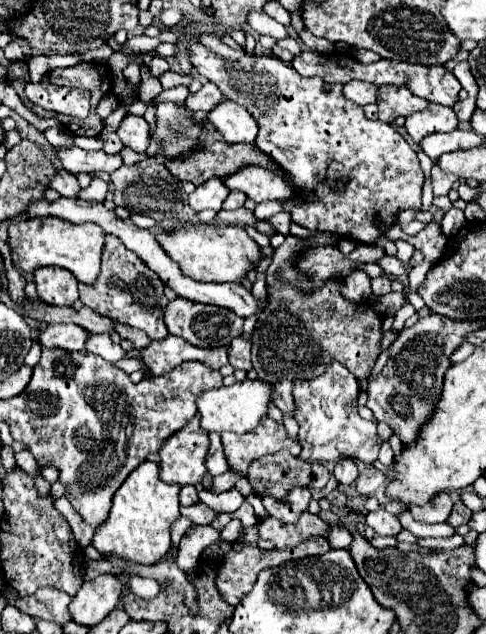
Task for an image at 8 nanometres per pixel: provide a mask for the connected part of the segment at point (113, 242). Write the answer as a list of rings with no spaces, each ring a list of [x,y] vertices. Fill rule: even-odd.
[[[107,234],[105,236],[105,250],[101,260],[101,274],[97,284],[85,286],[79,284],[79,300],[95,310],[97,314],[105,318],[113,318],[117,322],[129,324],[133,328],[143,330],[151,340],[163,340],[169,332],[163,324],[163,308],[167,306],[167,298],[163,296],[163,282],[159,276],[147,268],[147,264],[135,256],[131,250],[127,250],[119,238]]]

